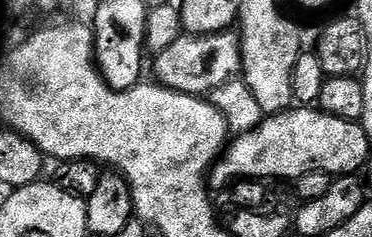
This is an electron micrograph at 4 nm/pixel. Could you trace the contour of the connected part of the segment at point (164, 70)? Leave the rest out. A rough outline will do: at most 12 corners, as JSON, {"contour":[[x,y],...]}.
{"contour":[[235,30],[184,34],[156,53],[154,79],[203,98],[242,73]]}

